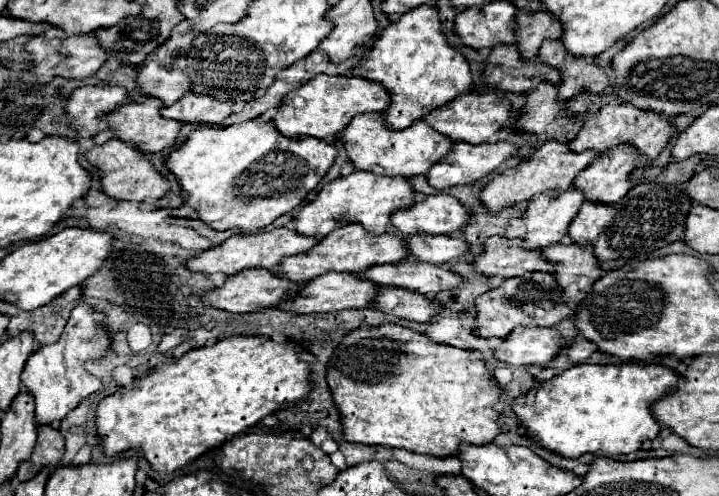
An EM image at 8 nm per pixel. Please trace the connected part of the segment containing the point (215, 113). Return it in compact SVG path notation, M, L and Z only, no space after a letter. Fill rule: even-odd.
M187 93L171 107L163 107L161 115L167 119L175 119L181 123L197 123L197 125L219 125L219 119L231 113L233 103L219 103L213 97L201 97L195 93Z

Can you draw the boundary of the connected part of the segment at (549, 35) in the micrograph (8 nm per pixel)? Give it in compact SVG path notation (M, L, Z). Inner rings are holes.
M545 11L539 13L517 13L515 15L515 35L517 49L523 61L537 57L537 49L545 39L559 39L561 25Z

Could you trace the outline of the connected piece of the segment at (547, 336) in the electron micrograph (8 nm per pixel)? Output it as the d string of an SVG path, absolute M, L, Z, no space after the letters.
M517 327L509 333L499 347L493 349L493 359L507 365L541 365L559 355L563 339L555 327Z

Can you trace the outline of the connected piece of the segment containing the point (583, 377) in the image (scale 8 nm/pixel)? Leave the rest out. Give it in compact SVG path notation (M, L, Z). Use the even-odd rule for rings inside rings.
M575 365L549 381L537 383L535 389L529 389L527 395L523 395L523 399L513 399L511 409L527 429L527 435L547 451L567 459L577 459L583 453L615 457L637 451L643 441L657 437L661 427L657 421L653 421L653 417L649 417L649 401L657 401L657 397L661 397L661 393L665 393L673 381L677 381L677 375L663 365Z

